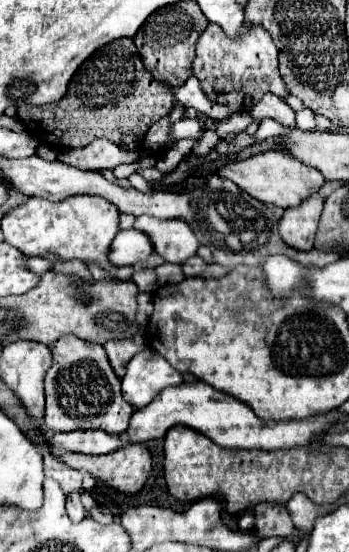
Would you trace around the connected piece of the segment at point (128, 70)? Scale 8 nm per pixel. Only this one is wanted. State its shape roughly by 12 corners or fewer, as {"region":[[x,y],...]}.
{"region":[[133,39],[95,51],[61,101],[21,105],[43,145],[143,137],[173,93]]}

